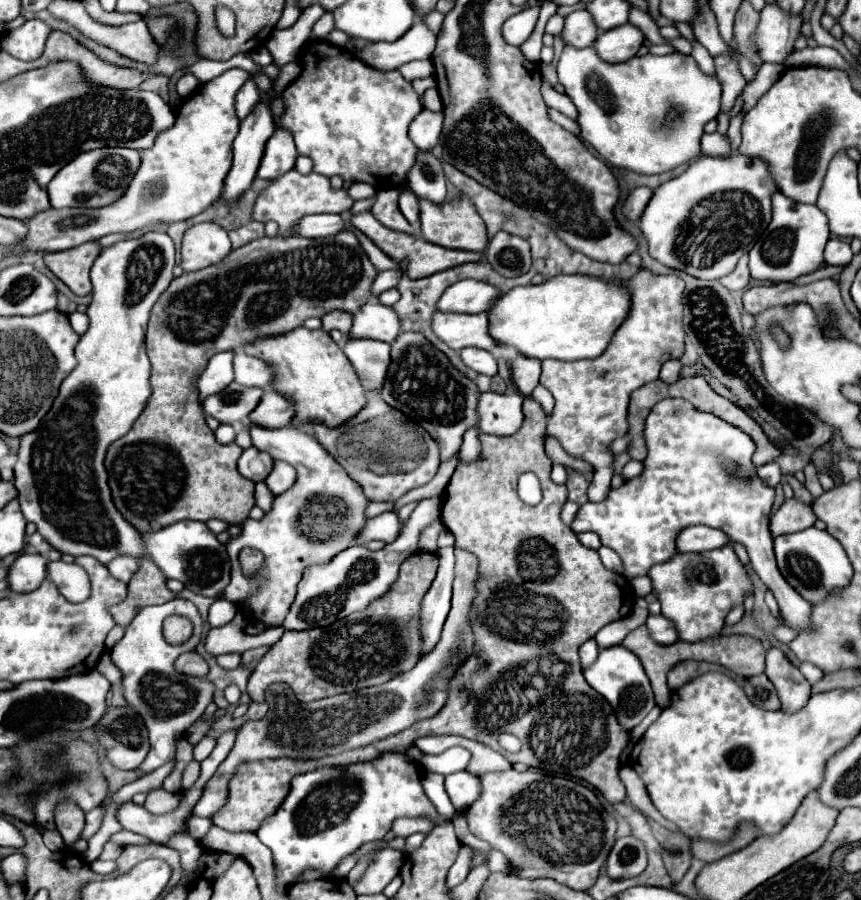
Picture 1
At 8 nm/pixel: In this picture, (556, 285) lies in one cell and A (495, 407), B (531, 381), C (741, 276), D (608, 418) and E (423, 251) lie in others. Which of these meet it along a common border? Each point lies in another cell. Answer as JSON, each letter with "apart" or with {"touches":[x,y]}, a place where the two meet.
{"A":"apart","B":{"touches":[530,357]},"C":"apart","D":{"touches":[610,338]},"E":"apart"}

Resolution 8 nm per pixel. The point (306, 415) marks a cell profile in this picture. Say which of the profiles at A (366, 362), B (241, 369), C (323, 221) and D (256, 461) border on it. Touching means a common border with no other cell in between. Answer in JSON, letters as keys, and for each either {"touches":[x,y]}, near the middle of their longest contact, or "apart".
{"A":{"touches":[352,367]},"B":{"touches":[263,360]},"C":"apart","D":"apart"}

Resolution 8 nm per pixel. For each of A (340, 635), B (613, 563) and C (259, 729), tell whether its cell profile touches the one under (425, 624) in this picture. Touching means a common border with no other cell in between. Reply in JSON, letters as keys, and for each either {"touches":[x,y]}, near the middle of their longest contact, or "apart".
{"A":{"touches":[422,600]},"B":"apart","C":{"touches":[450,604]}}

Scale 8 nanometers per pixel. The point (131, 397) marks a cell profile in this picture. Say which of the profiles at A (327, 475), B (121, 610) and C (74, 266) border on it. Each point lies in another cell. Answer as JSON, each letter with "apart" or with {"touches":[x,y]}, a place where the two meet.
{"A":{"touches":[230,572]},"B":{"touches":[155,565]},"C":{"touches":[90,270]}}

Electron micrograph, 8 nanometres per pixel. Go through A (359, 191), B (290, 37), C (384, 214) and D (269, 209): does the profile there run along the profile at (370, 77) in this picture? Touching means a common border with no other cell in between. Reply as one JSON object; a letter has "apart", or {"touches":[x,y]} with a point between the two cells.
{"A":{"touches":[366,183]},"B":{"touches":[304,50]},"C":{"touches":[386,188]},"D":{"touches":[320,174]}}

